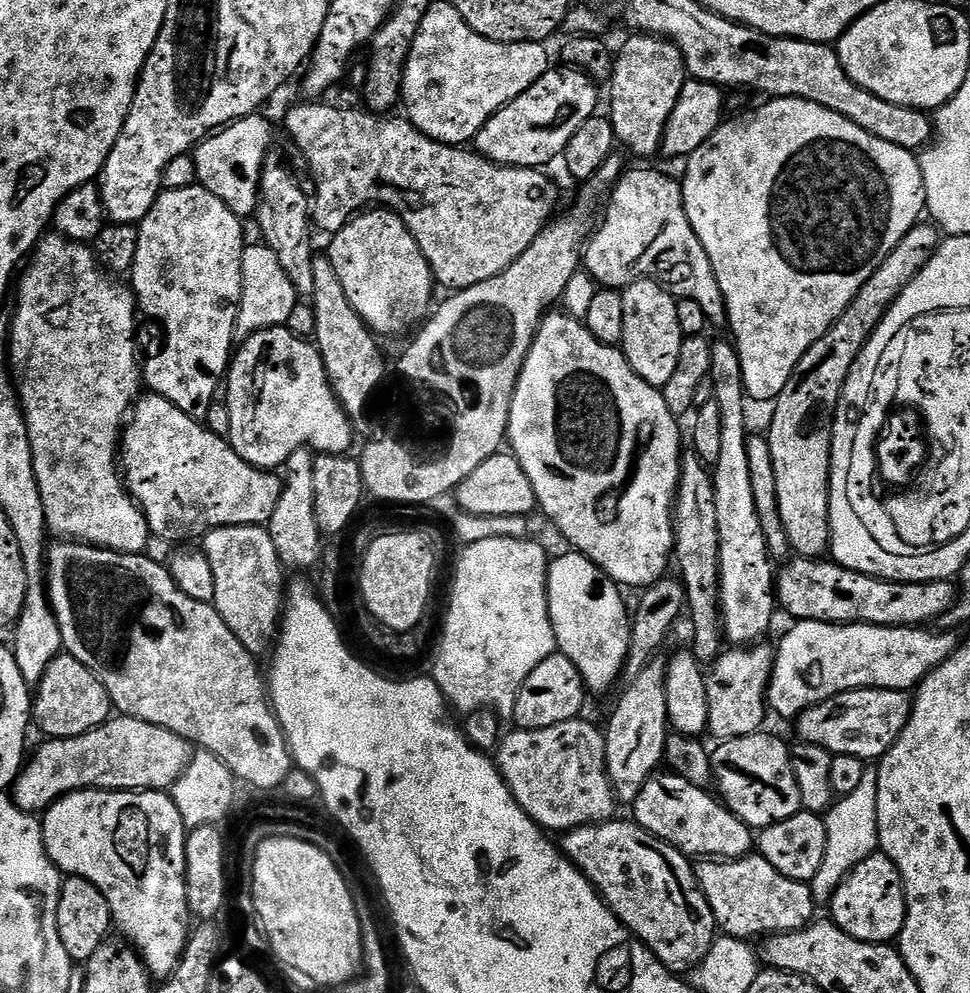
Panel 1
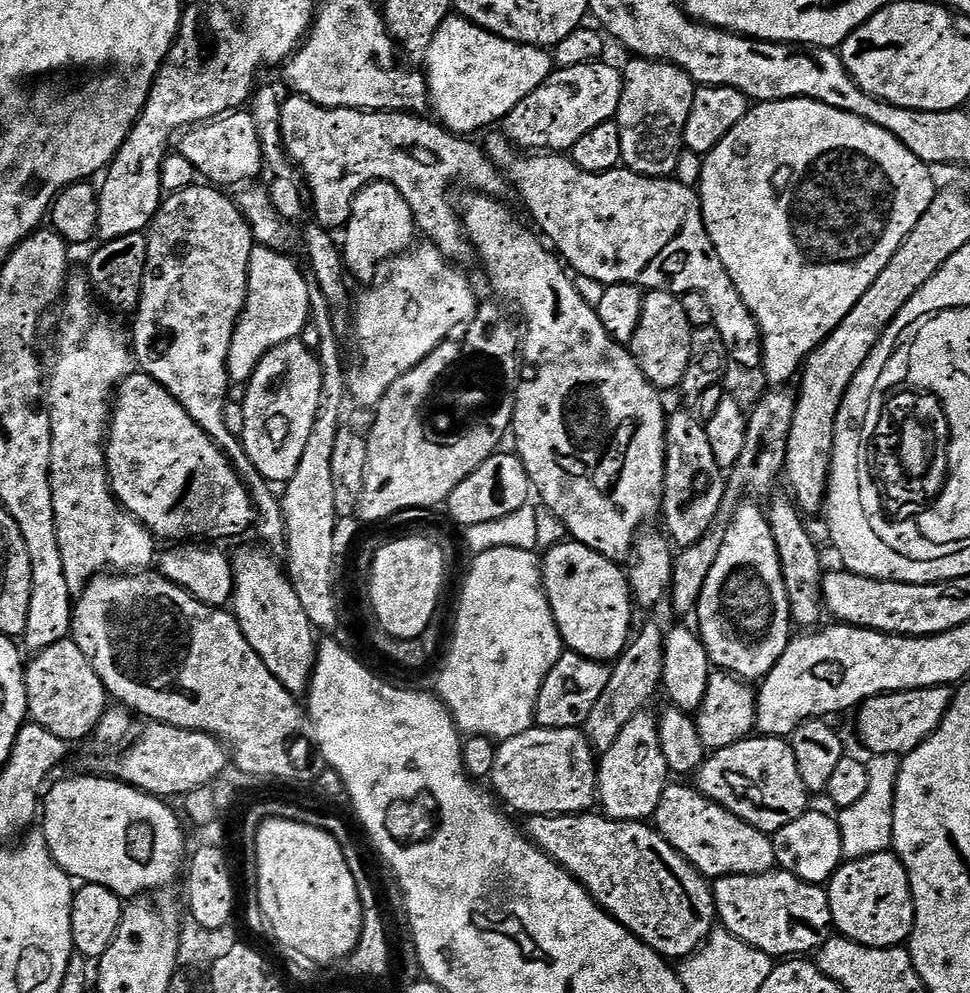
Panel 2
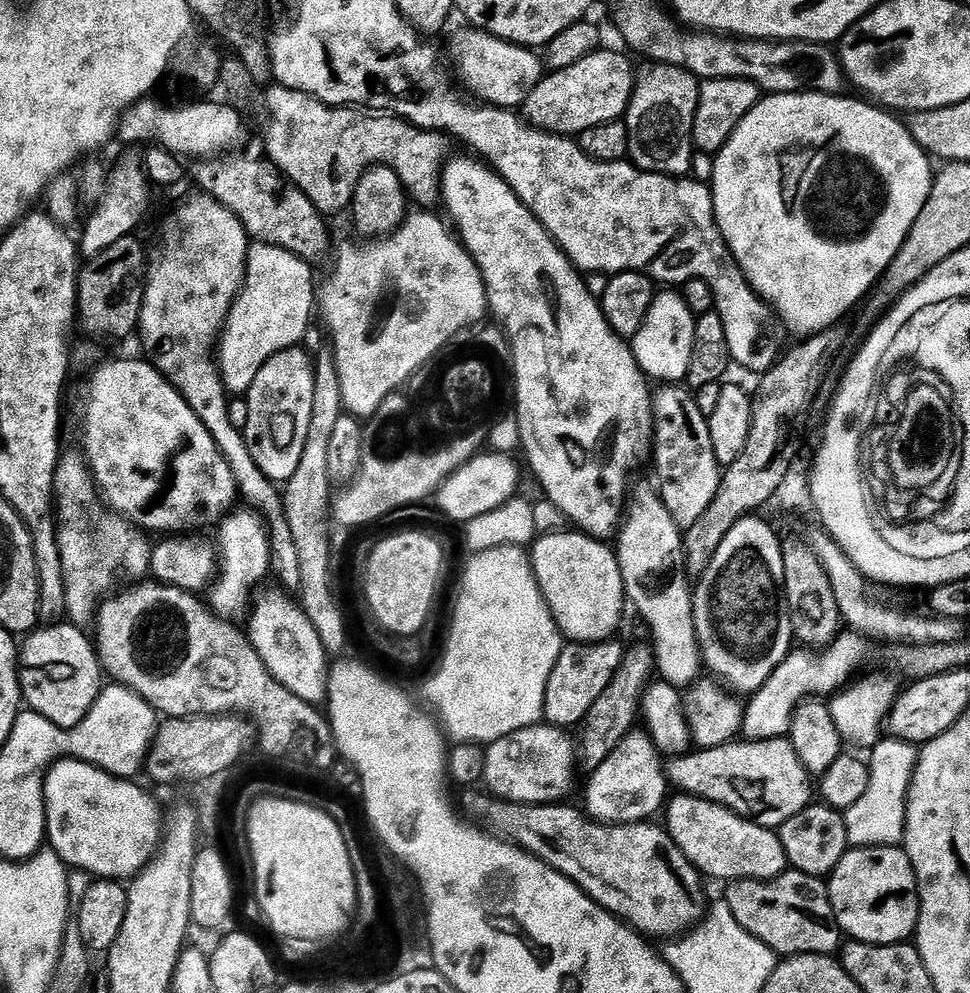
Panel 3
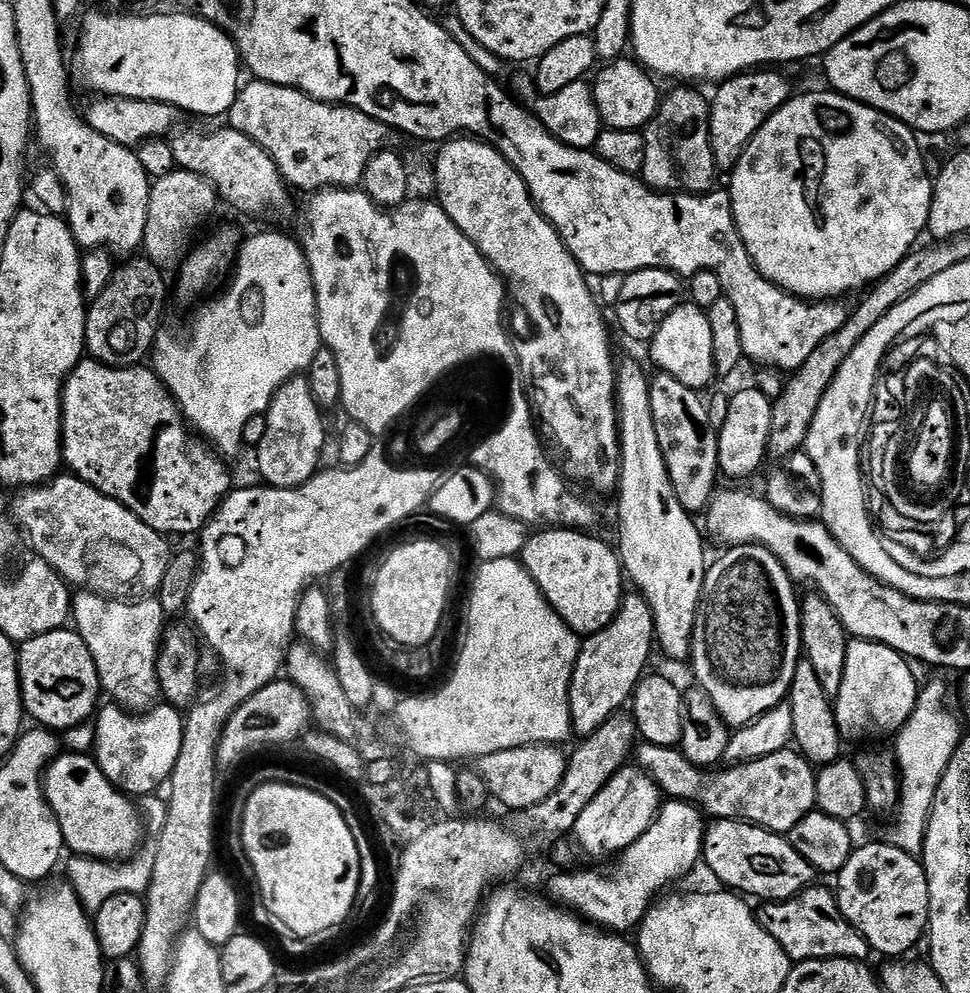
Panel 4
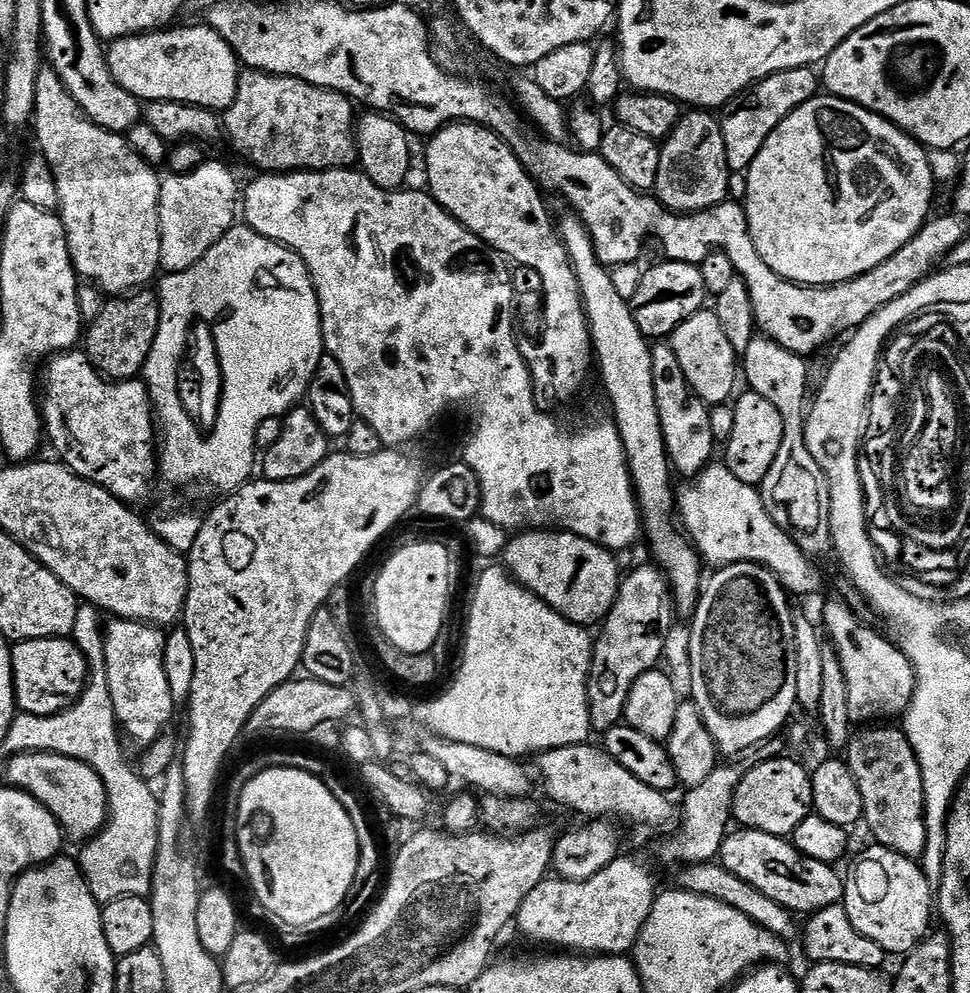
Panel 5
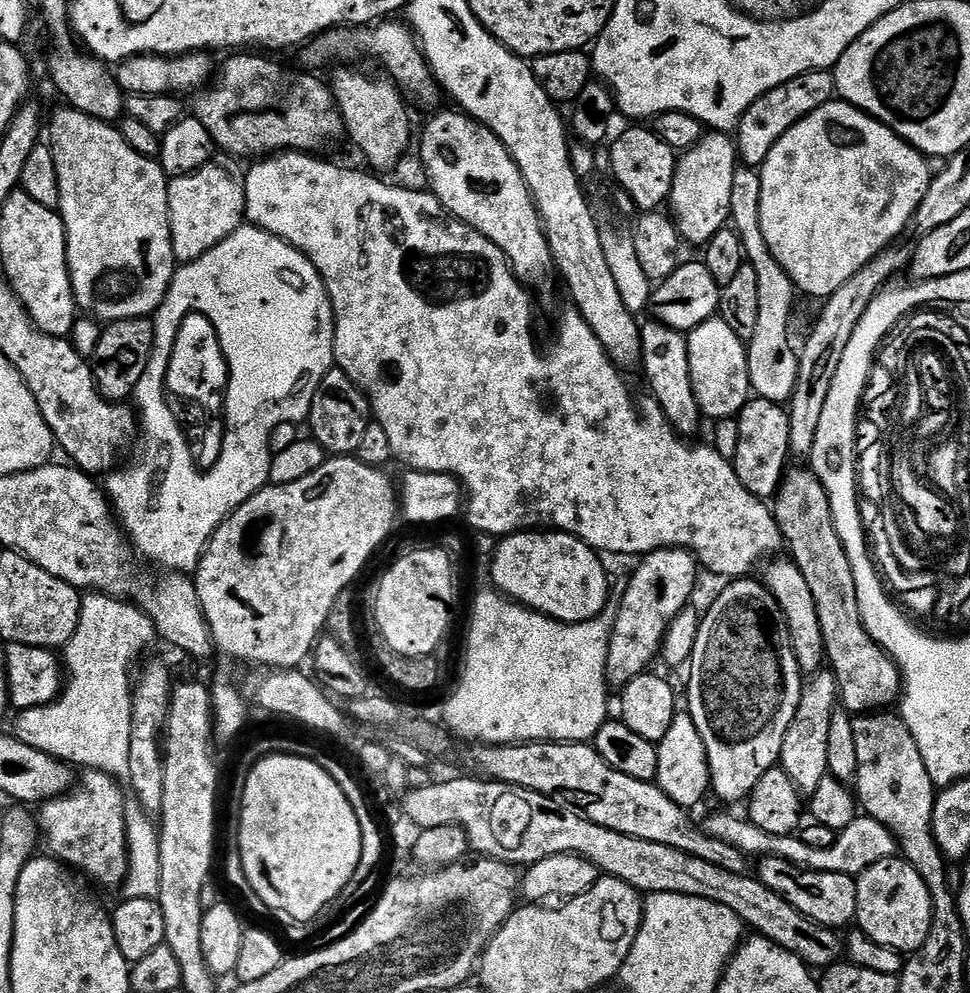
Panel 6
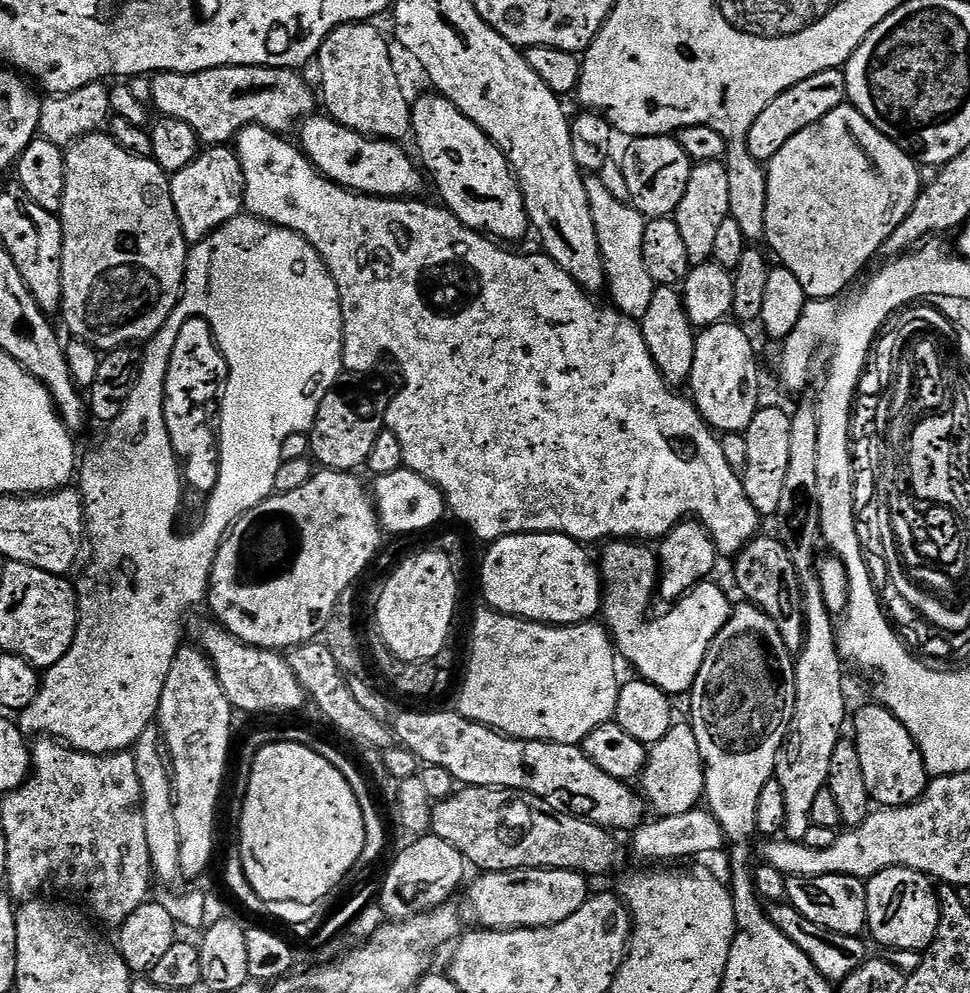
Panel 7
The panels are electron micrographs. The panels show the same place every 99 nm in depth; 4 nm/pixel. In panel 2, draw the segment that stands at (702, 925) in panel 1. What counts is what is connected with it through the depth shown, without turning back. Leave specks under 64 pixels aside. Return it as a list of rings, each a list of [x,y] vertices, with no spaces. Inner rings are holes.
[[[589,810],[565,816],[530,816],[526,835],[565,868],[604,911],[659,956],[683,958],[695,952],[718,920],[709,881],[671,848],[655,827],[639,820],[611,820],[594,813]]]

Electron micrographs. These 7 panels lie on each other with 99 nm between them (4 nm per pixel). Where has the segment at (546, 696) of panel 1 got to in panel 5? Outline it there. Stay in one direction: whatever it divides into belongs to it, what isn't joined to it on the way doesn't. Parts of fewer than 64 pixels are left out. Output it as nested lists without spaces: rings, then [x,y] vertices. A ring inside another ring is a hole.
[[[648,564],[621,579],[614,606],[604,617],[600,636],[598,632],[592,646],[586,711],[596,734],[606,733],[623,721],[626,698],[630,698],[634,682],[659,665],[656,663],[663,658],[668,635],[672,632],[672,619],[678,616],[667,576]]]

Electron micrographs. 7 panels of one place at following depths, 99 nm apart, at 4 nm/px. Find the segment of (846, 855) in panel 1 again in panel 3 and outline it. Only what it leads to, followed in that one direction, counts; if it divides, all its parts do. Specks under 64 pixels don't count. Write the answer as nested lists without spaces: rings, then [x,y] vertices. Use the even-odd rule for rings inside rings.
[[[881,739],[871,749],[872,760],[867,761],[869,786],[854,806],[843,813],[846,822],[848,843],[853,848],[890,848],[903,845],[906,822],[908,791],[912,786],[912,775],[918,761],[918,748],[905,740]]]

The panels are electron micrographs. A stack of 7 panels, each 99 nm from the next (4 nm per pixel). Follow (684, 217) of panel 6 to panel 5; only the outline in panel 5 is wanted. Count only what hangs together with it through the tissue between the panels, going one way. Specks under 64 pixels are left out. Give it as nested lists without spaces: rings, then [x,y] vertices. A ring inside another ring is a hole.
[[[688,110],[681,115],[674,130],[660,144],[658,158],[658,178],[654,195],[669,212],[687,214],[713,208],[729,199],[728,187],[734,180],[734,173],[726,162],[726,142],[722,139],[722,126],[719,119],[708,110]]]

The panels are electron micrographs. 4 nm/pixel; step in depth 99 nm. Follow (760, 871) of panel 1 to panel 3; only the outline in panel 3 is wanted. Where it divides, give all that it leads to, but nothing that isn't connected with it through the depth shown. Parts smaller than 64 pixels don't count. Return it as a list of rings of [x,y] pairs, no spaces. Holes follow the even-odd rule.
[[[785,871],[774,880],[740,880],[727,885],[726,903],[734,910],[734,918],[747,932],[754,934],[777,957],[836,954],[842,948],[842,933],[830,906],[828,885],[819,876]]]

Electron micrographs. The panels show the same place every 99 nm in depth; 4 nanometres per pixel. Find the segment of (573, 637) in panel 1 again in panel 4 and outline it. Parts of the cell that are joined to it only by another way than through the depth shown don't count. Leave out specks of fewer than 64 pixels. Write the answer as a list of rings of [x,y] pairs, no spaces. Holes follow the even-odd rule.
[[[556,526],[551,530],[540,530],[529,535],[522,551],[522,563],[526,571],[534,578],[542,594],[550,602],[552,609],[566,621],[581,637],[592,636],[598,630],[610,623],[620,608],[620,602],[625,595],[626,576],[622,571],[617,549],[600,540],[595,540],[592,534],[584,530],[565,530]]]

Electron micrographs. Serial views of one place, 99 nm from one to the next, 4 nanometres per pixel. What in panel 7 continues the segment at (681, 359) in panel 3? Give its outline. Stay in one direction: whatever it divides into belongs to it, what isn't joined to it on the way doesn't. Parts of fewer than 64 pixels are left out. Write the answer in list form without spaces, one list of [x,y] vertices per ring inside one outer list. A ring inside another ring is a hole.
[[[736,322],[712,324],[696,338],[690,396],[708,427],[720,434],[747,432],[754,414],[762,407],[760,364],[756,361],[751,338],[739,327],[743,328]]]

